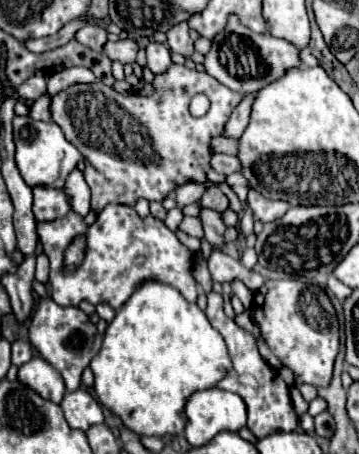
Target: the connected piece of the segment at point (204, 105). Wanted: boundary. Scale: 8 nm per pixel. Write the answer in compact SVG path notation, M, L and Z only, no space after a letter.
M198 94L191 100L189 110L193 116L200 117L207 113L209 106L208 98L204 94Z

